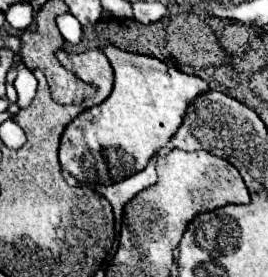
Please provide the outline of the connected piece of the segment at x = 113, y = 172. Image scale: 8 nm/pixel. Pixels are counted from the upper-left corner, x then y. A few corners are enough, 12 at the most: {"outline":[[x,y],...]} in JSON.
{"outline":[[105,45],[111,95],[63,131],[59,163],[111,185],[169,143],[209,85]]}

